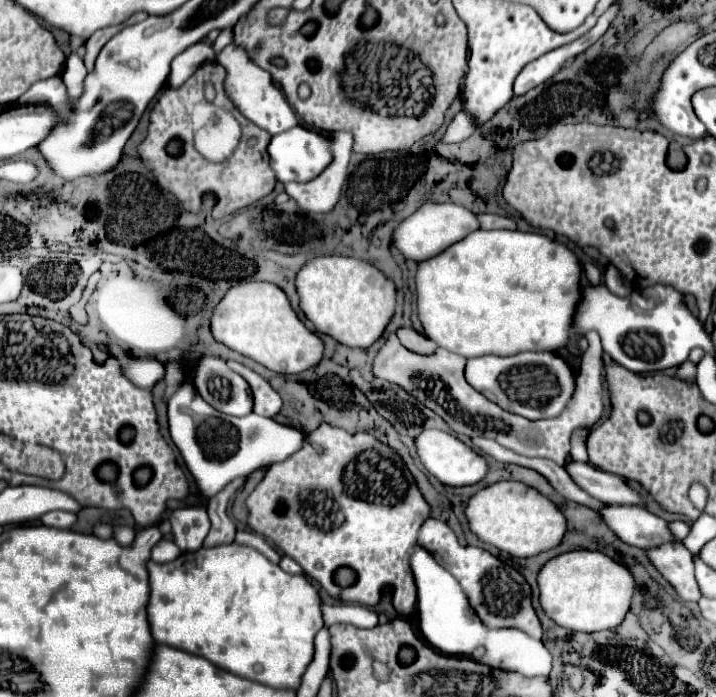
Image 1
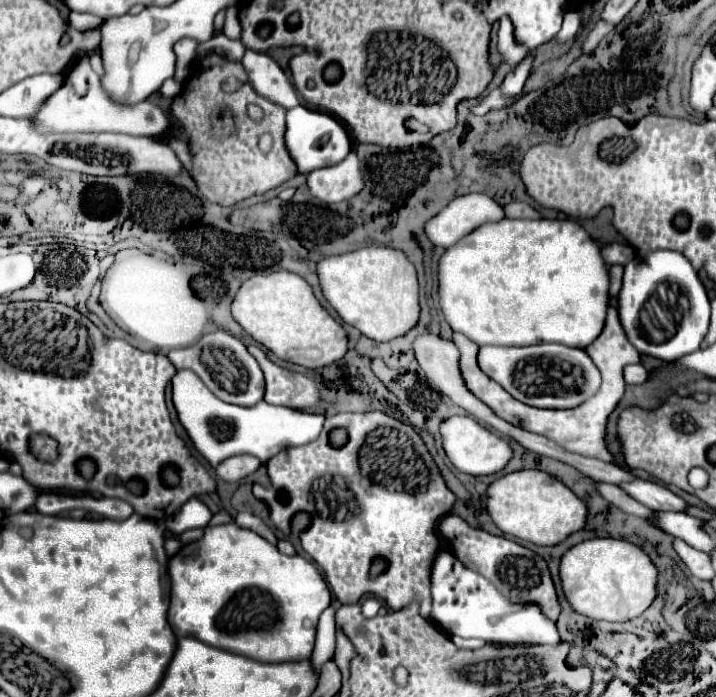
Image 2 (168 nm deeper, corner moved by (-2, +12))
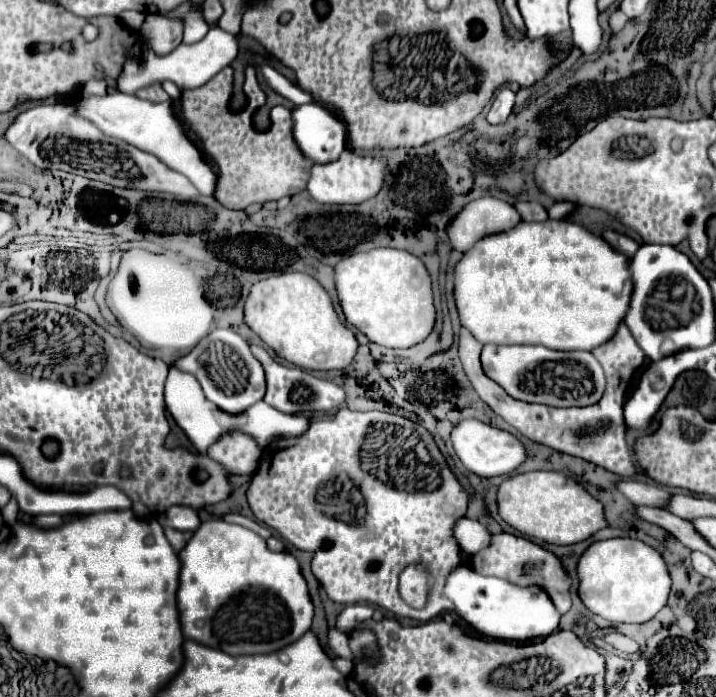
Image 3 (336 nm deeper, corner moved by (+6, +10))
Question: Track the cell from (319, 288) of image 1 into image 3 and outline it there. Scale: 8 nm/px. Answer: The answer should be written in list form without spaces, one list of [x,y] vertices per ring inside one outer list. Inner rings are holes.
[[[375,248],[345,256],[335,266],[335,284],[347,322],[375,344],[411,348],[423,342],[435,326],[431,276],[425,264],[407,250]]]

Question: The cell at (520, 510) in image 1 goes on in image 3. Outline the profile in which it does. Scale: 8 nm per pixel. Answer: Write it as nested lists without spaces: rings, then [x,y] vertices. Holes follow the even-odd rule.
[[[527,472],[505,480],[497,492],[501,518],[527,538],[551,544],[577,544],[607,528],[601,502],[593,498],[577,480],[557,472]]]

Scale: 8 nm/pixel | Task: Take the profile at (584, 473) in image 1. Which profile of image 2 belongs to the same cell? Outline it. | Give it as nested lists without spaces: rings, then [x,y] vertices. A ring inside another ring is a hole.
[[[635,478],[631,482],[623,482],[619,484],[619,488],[623,492],[627,492],[631,498],[639,500],[641,504],[645,504],[651,510],[675,510],[675,512],[683,512],[685,510],[685,500],[675,496],[669,488],[651,482],[651,480],[643,480],[643,478]]]

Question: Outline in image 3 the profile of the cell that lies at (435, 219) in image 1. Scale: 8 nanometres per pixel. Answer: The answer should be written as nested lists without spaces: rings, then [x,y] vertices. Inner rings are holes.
[[[485,196],[469,202],[449,224],[447,234],[453,248],[465,252],[471,250],[471,246],[475,246],[481,238],[511,230],[517,222],[521,222],[521,216],[513,204]]]

